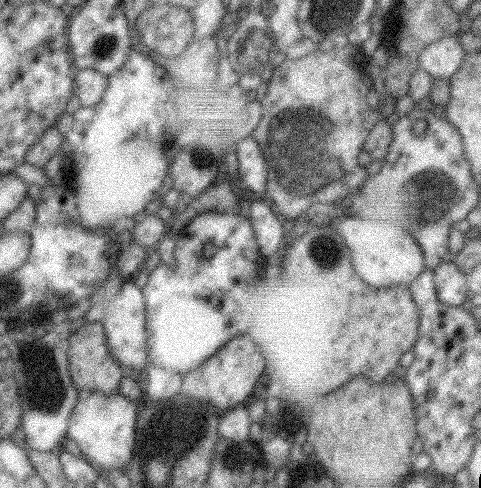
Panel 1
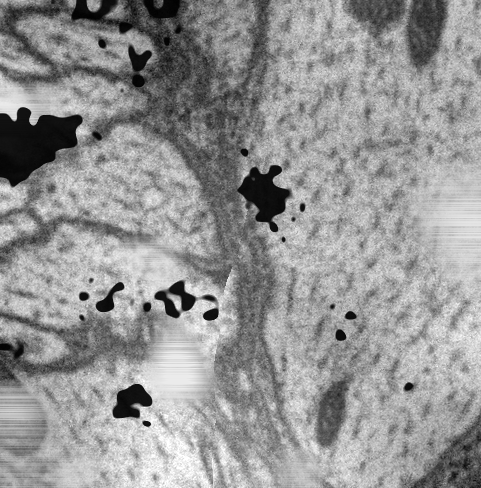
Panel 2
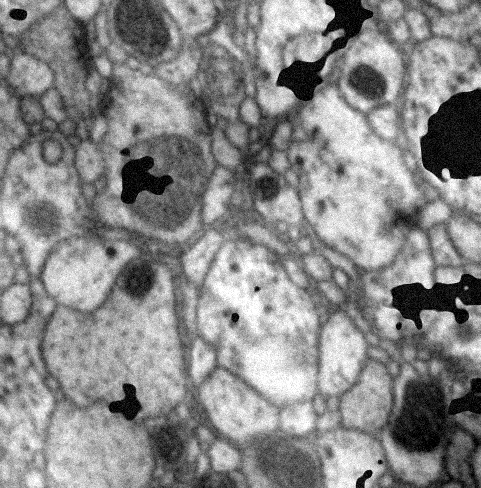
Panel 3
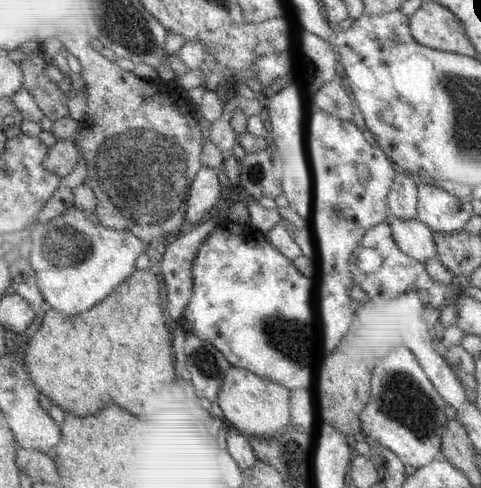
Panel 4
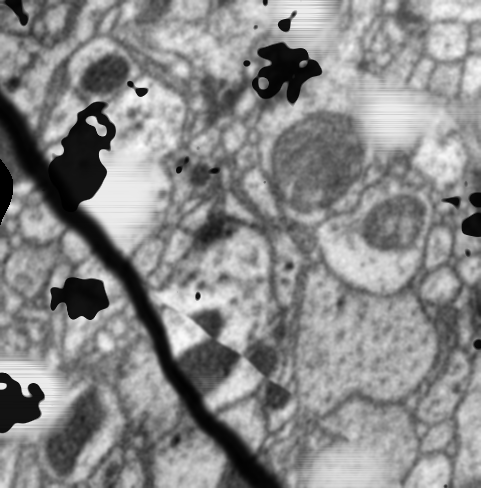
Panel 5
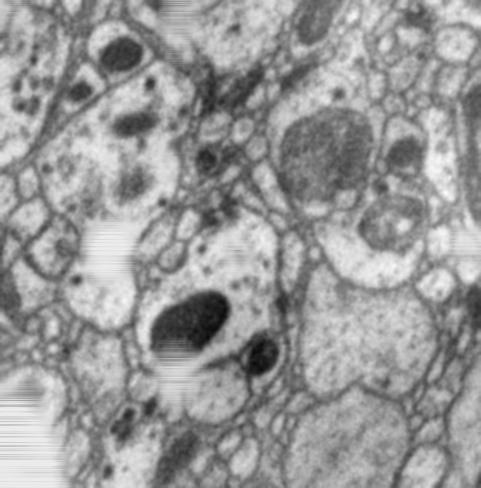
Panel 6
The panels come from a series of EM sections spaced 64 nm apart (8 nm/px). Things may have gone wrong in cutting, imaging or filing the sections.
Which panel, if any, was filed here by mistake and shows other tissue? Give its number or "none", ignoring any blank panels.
2

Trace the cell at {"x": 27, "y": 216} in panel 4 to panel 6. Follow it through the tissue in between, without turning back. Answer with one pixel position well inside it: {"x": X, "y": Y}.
{"x": 439, "y": 165}

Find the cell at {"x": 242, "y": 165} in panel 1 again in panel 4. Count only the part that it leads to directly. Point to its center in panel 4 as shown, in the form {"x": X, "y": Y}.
{"x": 204, "y": 193}

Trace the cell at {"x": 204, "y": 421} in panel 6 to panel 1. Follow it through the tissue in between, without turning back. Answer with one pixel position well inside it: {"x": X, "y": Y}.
{"x": 228, "y": 379}

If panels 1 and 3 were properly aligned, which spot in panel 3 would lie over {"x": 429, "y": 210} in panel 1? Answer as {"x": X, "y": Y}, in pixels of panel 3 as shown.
{"x": 39, "y": 230}

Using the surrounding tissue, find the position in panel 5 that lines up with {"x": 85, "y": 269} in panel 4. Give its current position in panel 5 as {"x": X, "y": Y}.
{"x": 375, "y": 249}

